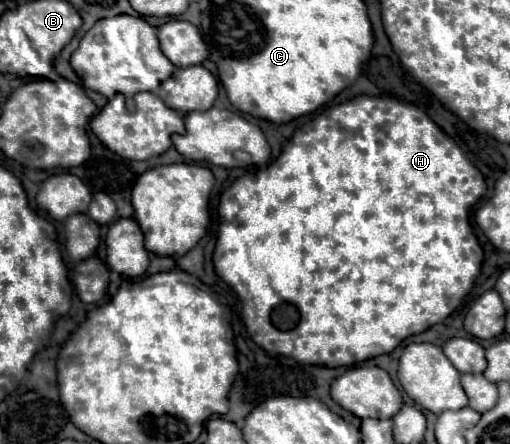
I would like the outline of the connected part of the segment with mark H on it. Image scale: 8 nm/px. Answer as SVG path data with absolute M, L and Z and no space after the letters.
M357 96L327 108L309 124L299 128L281 158L257 176L237 178L223 194L219 204L219 238L213 254L213 266L241 300L241 316L247 334L255 344L271 354L289 356L301 364L313 366L351 366L381 354L393 352L407 336L425 332L429 326L443 322L469 294L483 260L483 252L473 234L471 213L479 198L485 194L483 174L467 160L461 147L447 136L431 118L413 104L390 97Z

